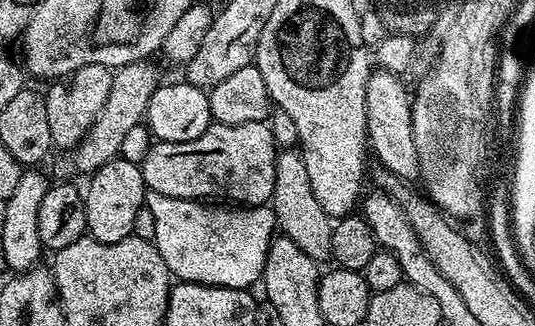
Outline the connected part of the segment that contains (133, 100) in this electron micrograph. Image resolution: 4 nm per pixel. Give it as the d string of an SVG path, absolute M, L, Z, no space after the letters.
M139 60L113 71L110 95L106 97L106 106L102 106L102 114L98 114L98 118L94 122L94 126L90 126L86 138L82 138L82 142L71 149L70 156L72 156L74 171L85 172L85 174L97 172L103 164L117 159L121 155L120 147L123 146L124 139L139 124L141 127L148 111L148 103L157 86L156 68L148 60Z

